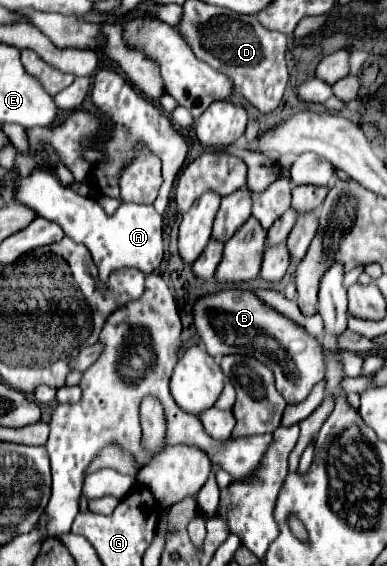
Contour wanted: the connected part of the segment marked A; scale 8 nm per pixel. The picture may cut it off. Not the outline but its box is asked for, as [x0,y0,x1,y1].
[17,171,163,275]

